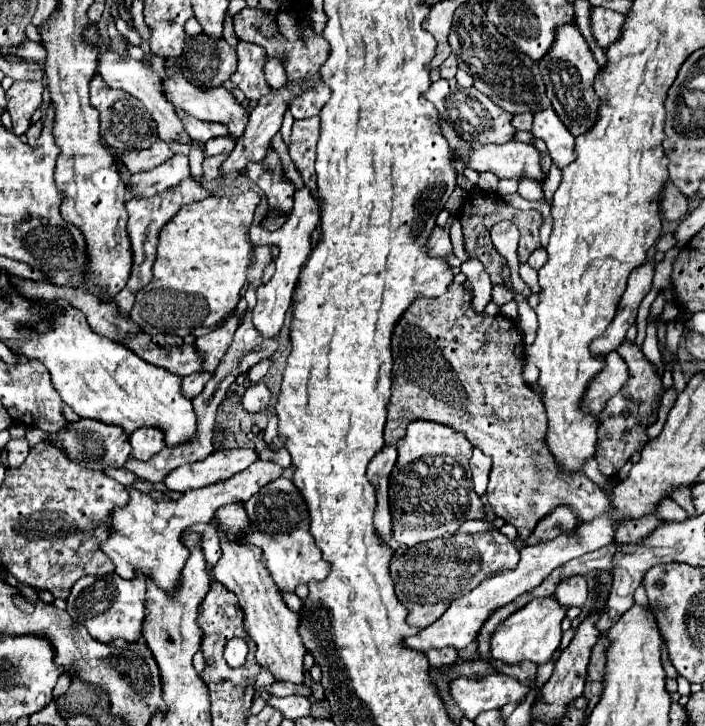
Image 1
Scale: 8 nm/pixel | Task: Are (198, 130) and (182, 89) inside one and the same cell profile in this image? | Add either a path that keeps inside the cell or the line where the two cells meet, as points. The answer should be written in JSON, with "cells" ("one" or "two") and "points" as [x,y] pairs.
{"cells":"two","points":[[177,110],[185,111],[186,115],[191,115],[192,117],[199,119],[200,121],[223,123],[226,127],[228,127],[229,134],[231,136]]}

